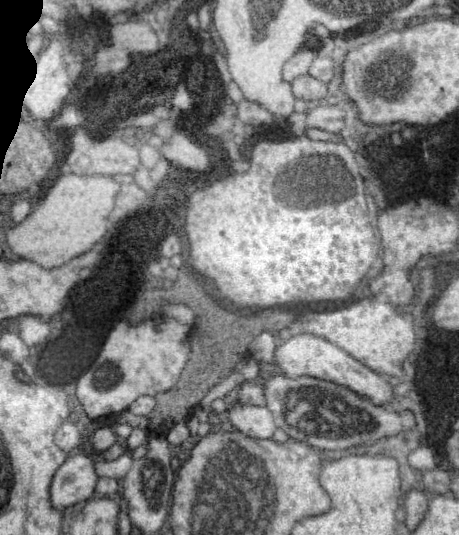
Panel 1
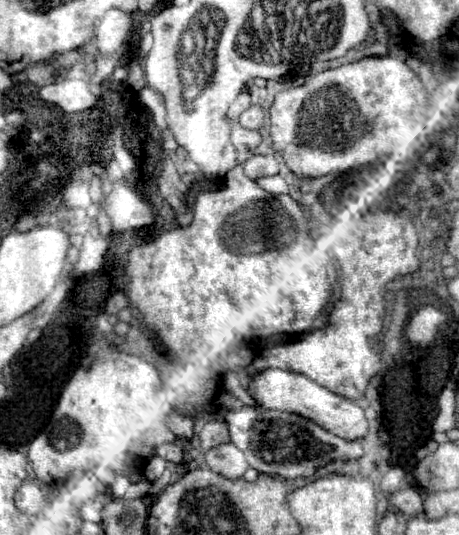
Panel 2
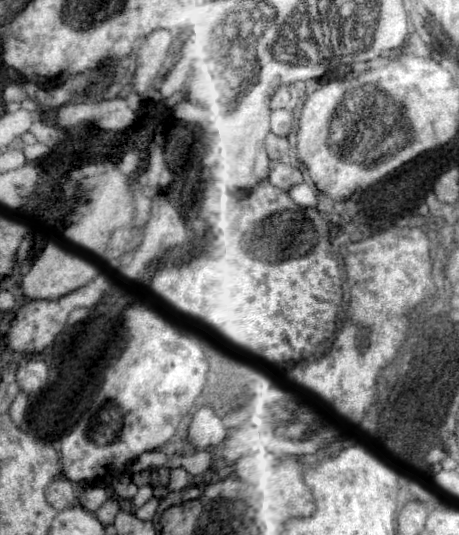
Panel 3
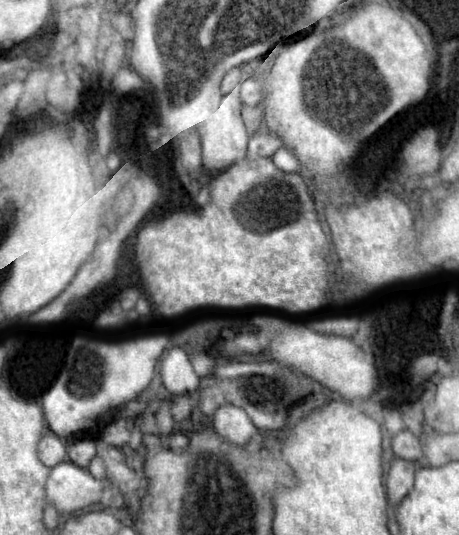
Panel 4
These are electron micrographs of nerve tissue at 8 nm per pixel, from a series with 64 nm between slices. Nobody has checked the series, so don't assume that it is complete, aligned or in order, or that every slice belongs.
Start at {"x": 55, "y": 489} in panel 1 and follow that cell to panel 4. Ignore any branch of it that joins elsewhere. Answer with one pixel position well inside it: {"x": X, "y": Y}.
{"x": 71, "y": 490}

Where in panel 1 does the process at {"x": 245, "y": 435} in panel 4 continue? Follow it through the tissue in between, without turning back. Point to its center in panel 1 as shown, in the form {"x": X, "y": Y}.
{"x": 258, "y": 424}

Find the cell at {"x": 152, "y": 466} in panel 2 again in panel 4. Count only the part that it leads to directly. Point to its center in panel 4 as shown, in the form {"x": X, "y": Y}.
{"x": 165, "y": 420}

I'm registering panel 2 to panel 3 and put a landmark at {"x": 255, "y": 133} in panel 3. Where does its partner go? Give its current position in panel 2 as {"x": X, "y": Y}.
{"x": 222, "y": 132}

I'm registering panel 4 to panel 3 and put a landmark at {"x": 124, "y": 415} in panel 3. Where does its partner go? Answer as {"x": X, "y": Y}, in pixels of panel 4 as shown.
{"x": 99, "y": 364}

